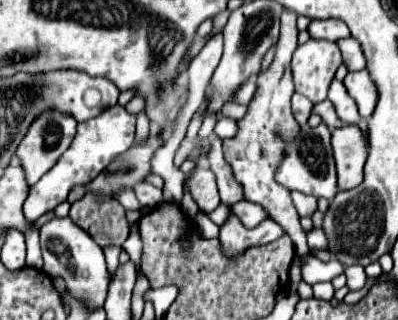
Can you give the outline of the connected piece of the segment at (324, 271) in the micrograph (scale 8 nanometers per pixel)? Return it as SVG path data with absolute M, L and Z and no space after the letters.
M307 257L307 261L301 267L301 275L305 279L305 283L315 285L319 281L331 281L333 277L343 273L343 265L337 259L331 261L321 261L317 257Z

